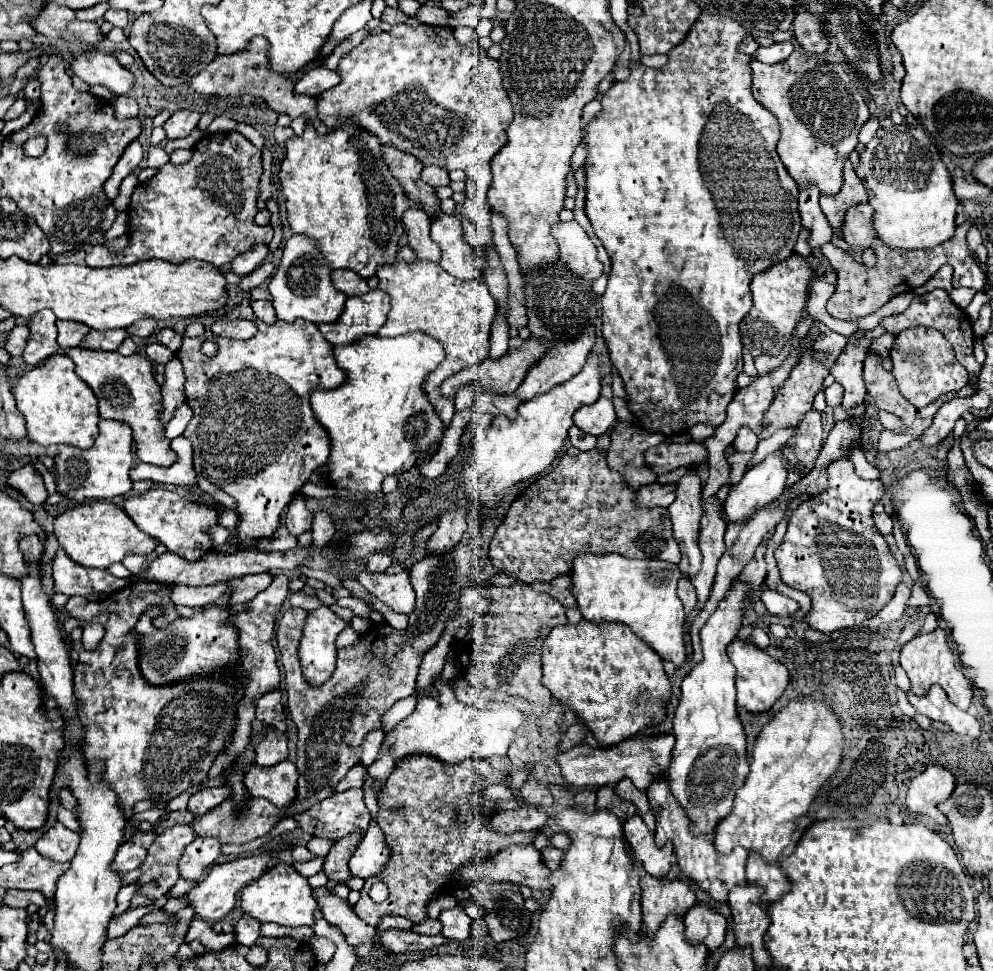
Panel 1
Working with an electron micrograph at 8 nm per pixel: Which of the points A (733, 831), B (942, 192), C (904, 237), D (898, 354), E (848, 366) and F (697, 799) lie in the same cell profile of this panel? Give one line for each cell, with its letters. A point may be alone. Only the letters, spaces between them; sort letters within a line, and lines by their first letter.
A
B C
D
E
F

